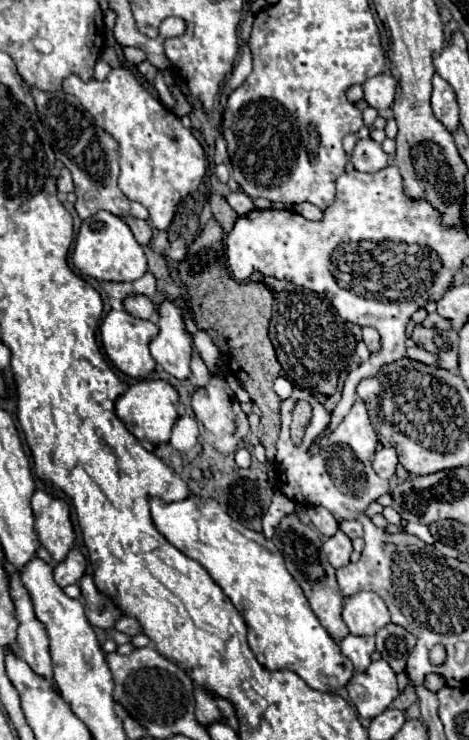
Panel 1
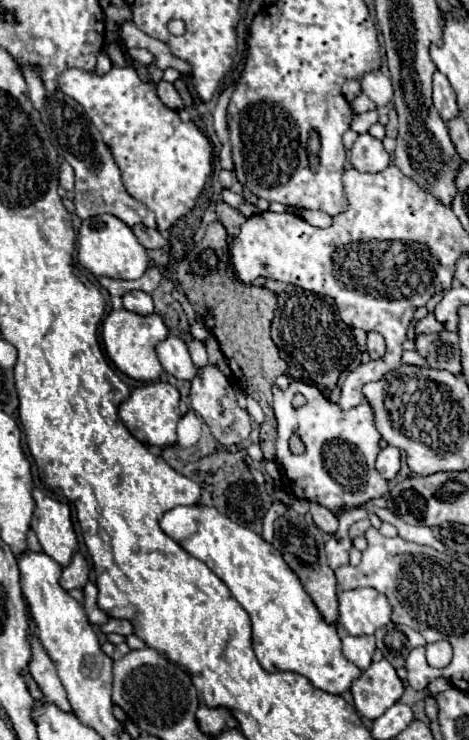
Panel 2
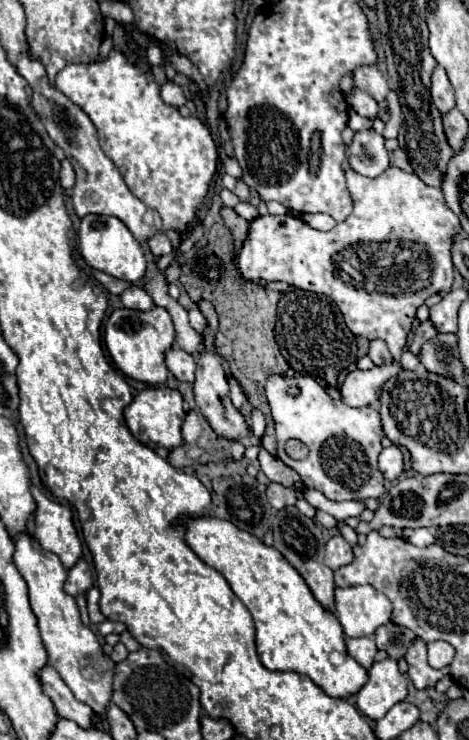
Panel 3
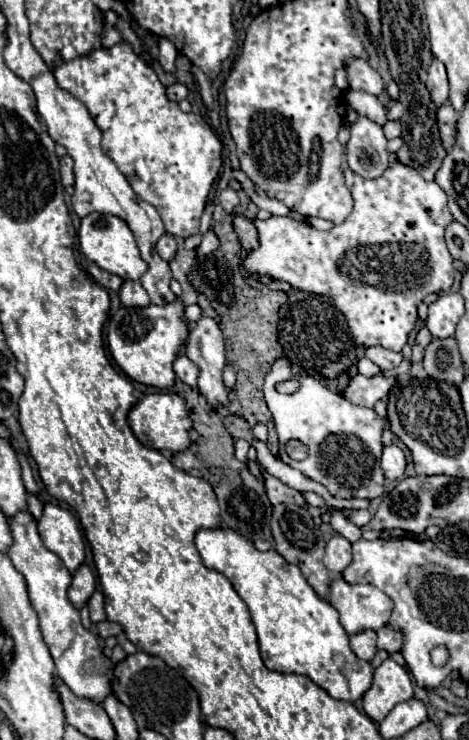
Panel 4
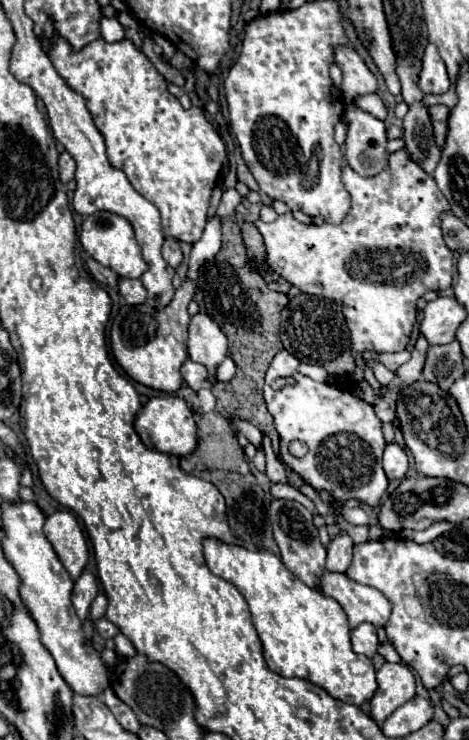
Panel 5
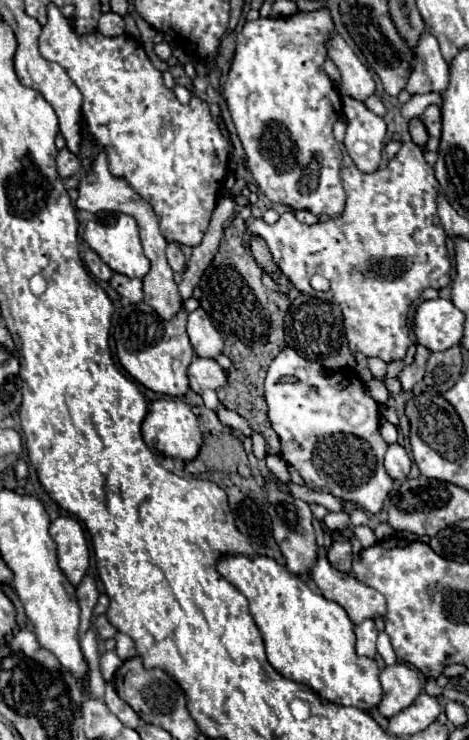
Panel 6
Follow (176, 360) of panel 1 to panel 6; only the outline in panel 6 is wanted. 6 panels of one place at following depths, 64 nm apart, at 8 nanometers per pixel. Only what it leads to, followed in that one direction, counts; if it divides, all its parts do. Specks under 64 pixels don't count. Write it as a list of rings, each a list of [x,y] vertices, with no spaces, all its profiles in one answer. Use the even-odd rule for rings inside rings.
[[[194,358],[192,364],[188,366],[188,380],[190,380],[190,388],[194,392],[200,392],[202,388],[210,388],[216,390],[220,386],[226,384],[228,376],[222,372],[220,364],[216,360],[200,360]]]

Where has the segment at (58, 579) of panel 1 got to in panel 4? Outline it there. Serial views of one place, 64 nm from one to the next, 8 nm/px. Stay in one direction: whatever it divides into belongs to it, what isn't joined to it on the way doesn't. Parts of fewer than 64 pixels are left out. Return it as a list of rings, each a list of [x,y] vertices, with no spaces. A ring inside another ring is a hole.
[[[82,564],[74,574],[72,574],[72,584],[68,588],[68,598],[72,600],[72,604],[76,608],[80,608],[82,604],[86,604],[88,596],[94,592],[96,580],[94,574],[90,572],[90,568],[86,564]]]

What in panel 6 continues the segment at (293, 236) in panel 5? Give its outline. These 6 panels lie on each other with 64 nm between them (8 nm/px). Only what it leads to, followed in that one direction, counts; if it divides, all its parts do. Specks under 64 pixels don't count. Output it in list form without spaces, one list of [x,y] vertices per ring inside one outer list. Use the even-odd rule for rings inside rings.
[[[404,142],[400,152],[388,162],[386,168],[380,168],[372,174],[362,174],[354,164],[342,168],[342,184],[348,196],[346,210],[340,218],[328,220],[324,224],[306,226],[296,220],[296,216],[286,210],[278,222],[266,224],[262,218],[254,220],[246,230],[248,236],[256,234],[266,240],[274,262],[284,276],[308,296],[324,296],[340,304],[344,314],[346,336],[350,340],[350,350],[382,358],[384,362],[402,360],[408,346],[412,344],[408,336],[408,316],[410,306],[422,294],[424,288],[444,288],[450,284],[450,254],[446,248],[446,236],[440,228],[440,218],[436,212],[436,196],[440,190],[434,170],[424,164],[420,148],[412,142]],[[322,274],[330,282],[328,292],[314,292],[310,286],[310,276]]]

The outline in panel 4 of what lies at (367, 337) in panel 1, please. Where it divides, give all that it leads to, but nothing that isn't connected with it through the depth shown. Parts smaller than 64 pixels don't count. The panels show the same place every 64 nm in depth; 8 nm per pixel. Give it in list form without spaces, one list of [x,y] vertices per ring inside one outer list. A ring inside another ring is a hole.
[[[370,346],[366,350],[366,358],[370,358],[382,370],[392,370],[392,368],[396,368],[396,364],[400,364],[400,360],[404,356],[400,352],[392,352],[392,350],[386,350],[382,346]]]

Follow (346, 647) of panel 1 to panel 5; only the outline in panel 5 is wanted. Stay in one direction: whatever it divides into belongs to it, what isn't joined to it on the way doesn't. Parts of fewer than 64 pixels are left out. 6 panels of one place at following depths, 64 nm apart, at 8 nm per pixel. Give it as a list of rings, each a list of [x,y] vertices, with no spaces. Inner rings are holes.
[[[368,622],[360,624],[356,630],[352,630],[350,634],[352,640],[352,650],[356,654],[364,654],[368,658],[372,658],[378,650],[378,636],[376,636],[376,628]]]

